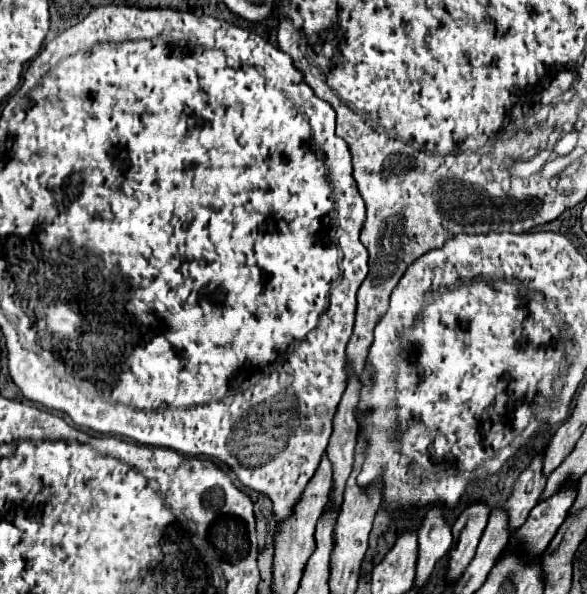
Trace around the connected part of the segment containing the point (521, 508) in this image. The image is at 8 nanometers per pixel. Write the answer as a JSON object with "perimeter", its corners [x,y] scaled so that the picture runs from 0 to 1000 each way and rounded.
{"perimeter":[[[915,763],[905,773],[901,786],[884,800],[867,843],[860,847],[860,854],[867,860],[871,894],[884,891],[884,884],[891,884],[891,877],[898,877],[901,860],[918,847],[918,837],[932,813],[932,803],[925,800],[925,769],[928,769],[925,763]]]}

